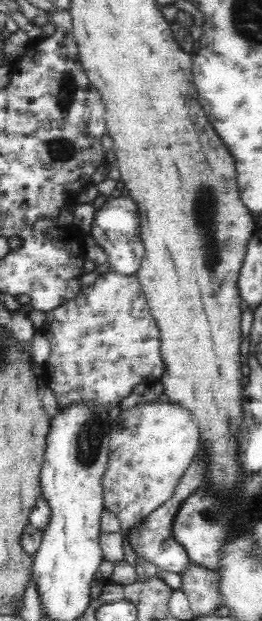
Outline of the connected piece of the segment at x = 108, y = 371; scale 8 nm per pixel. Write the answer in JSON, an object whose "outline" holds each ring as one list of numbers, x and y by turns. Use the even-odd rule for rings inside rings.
{"outline":[[112,271,101,274,95,284,82,288,75,298,49,311,41,330,51,344,51,355,43,364,41,376,47,388,51,389,59,411,70,403,95,403,114,415,121,400,132,395,137,384,154,384,164,373,159,329,149,312,145,295,140,291,136,275,121,275]]}

